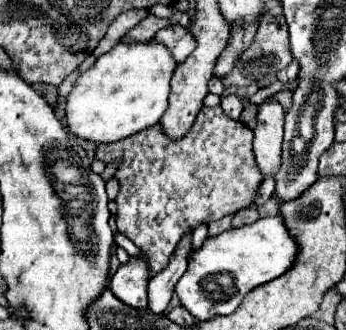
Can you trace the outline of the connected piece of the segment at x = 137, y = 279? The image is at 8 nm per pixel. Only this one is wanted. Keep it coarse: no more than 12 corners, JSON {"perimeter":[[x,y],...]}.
{"perimeter":[[144,257],[120,265],[110,291],[128,307],[148,305]]}

